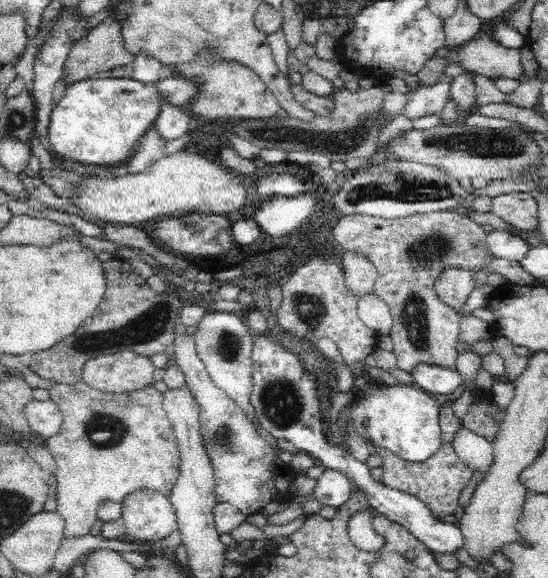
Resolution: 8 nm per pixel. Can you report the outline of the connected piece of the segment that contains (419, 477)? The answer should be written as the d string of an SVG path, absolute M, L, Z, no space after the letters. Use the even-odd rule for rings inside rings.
M450 405L441 407L439 425L441 447L423 462L407 462L395 453L383 450L382 447L375 446L372 442L368 443L371 453L379 454L383 459L382 478L377 482L419 498L427 504L427 507L438 520L445 515L455 514L455 509L457 506L459 507L458 499L472 477L472 470L465 466L452 446L452 438L462 425L461 419L454 414Z

